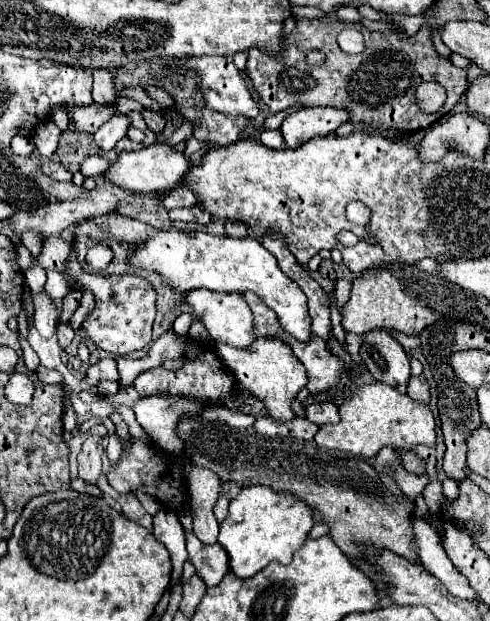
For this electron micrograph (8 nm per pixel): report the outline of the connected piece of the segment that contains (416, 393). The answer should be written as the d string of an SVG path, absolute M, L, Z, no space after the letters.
M424 375L410 377L410 381L408 381L408 397L412 401L418 401L418 403L428 403L430 401L430 391L428 391L428 383L426 383Z

